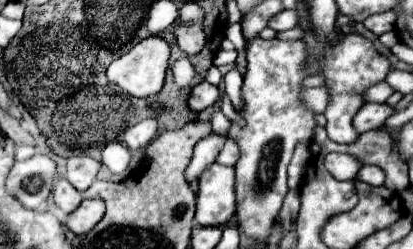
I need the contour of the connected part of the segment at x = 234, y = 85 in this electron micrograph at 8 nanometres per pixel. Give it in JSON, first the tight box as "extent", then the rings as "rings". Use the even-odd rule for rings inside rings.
{"extent":[223,67,243,109],"rings":[[[235,67],[233,71],[229,71],[229,73],[223,77],[225,91],[227,91],[227,95],[231,97],[231,103],[233,103],[233,107],[235,107],[235,109],[239,109],[239,105],[243,105],[243,99],[239,97],[241,81],[243,81],[243,77],[241,77],[241,73],[239,73],[239,69],[237,69],[237,67]]]}

